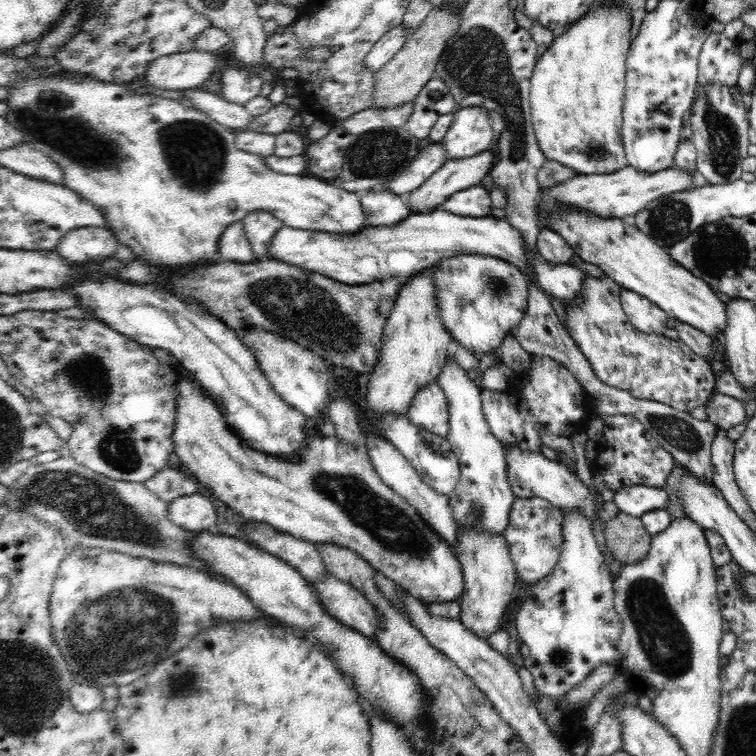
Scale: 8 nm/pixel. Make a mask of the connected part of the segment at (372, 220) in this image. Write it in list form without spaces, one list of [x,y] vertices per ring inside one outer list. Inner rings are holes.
[[[388,187],[370,189],[358,195],[360,206],[366,217],[366,225],[393,225],[404,220],[411,213],[405,197],[394,193]]]

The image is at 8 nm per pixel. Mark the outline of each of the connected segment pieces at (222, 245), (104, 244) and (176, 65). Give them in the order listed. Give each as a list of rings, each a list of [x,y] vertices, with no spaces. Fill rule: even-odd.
[[[241,220],[225,226],[223,233],[218,237],[216,246],[218,259],[220,260],[236,262],[254,260],[245,235],[244,223]]]
[[[82,227],[60,237],[55,249],[62,258],[82,266],[114,254],[116,242],[112,230]]]
[[[190,51],[185,53],[167,54],[156,58],[148,64],[142,80],[158,90],[190,90],[200,86],[204,80],[213,78],[212,71],[216,69],[217,60],[215,53],[204,51]]]

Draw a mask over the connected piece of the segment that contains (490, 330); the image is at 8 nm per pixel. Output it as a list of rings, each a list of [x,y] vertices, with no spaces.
[[[474,254],[444,258],[436,267],[436,303],[440,305],[440,317],[452,340],[460,340],[470,354],[490,354],[526,312],[528,291],[522,270],[501,258]]]

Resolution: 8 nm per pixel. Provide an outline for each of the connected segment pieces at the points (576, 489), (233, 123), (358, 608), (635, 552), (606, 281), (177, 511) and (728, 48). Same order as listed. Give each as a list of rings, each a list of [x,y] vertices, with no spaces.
[[[501,444],[504,451],[505,470],[508,474],[508,485],[514,493],[514,497],[540,497],[552,505],[562,509],[576,509],[582,511],[590,523],[593,520],[594,507],[592,506],[592,495],[586,486],[578,479],[578,476],[570,475],[565,466],[552,461],[541,452],[531,452],[521,448],[519,444]]]
[[[190,90],[186,92],[192,102],[188,102],[192,107],[204,111],[214,121],[235,132],[246,130],[252,126],[255,116],[246,110],[245,106],[226,102],[220,94],[212,95],[200,90]]]
[[[328,574],[324,582],[313,584],[324,609],[344,625],[374,639],[380,632],[382,617],[362,591]]]
[[[618,511],[615,516],[605,522],[603,533],[608,550],[620,564],[636,564],[648,554],[652,536],[646,532],[640,517],[633,517],[625,512]]]
[[[584,275],[577,295],[563,306],[566,314],[563,325],[566,332],[571,336],[577,349],[586,357],[594,376],[606,386],[626,390],[632,398],[660,402],[678,411],[706,401],[716,385],[716,376],[712,367],[678,339],[667,339],[662,334],[642,334],[636,330],[634,325],[628,322],[621,307],[620,289],[621,286],[616,284],[613,278]]]
[[[198,491],[168,503],[168,515],[176,525],[196,533],[208,530],[217,522],[214,502]]]
[[[724,33],[710,34],[699,54],[698,84],[720,82],[722,85],[735,86],[745,61],[735,53],[739,44],[740,41],[730,41]]]

